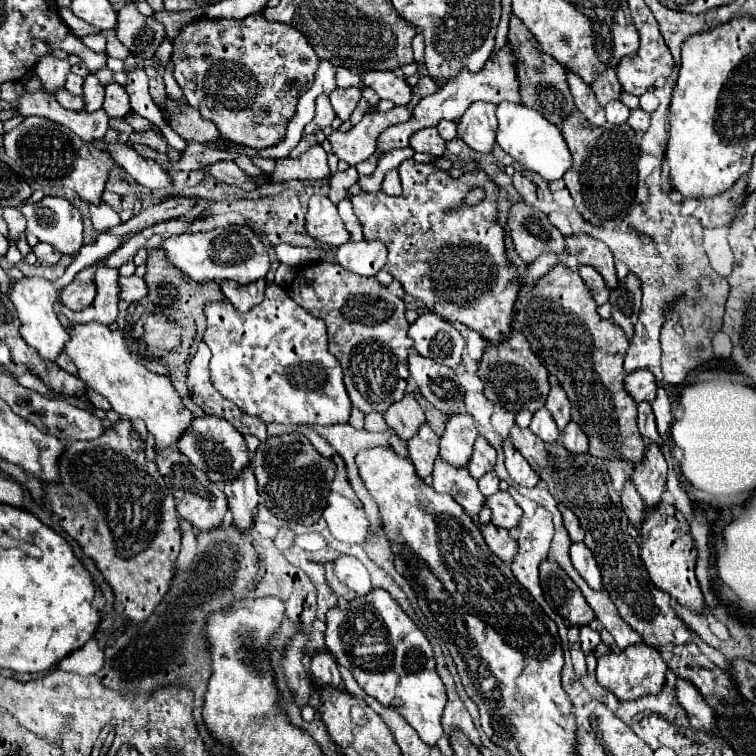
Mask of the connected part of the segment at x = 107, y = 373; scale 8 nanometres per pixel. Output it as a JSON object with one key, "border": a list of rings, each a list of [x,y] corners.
{"border":[[[60,319],[66,331],[70,331],[70,341],[64,347],[64,353],[74,361],[78,367],[78,377],[96,393],[104,395],[112,409],[122,415],[124,419],[142,419],[146,423],[148,433],[154,437],[154,447],[176,447],[180,435],[188,429],[194,415],[184,407],[182,397],[174,389],[170,377],[156,375],[142,367],[136,357],[130,353],[124,337],[120,331],[112,331],[100,323],[88,325],[72,325]]]}

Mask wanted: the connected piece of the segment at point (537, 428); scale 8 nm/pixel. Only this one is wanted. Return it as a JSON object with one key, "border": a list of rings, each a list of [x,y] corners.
{"border":[[[540,409],[540,411],[534,413],[532,423],[530,423],[530,431],[534,435],[538,435],[540,439],[544,439],[546,443],[554,443],[560,437],[560,433],[556,429],[556,423],[554,423],[552,415],[546,409]]]}

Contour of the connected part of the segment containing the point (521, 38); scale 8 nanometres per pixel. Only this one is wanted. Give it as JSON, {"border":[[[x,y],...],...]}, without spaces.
{"border":[[[514,13],[510,17],[510,25],[508,25],[508,43],[516,55],[516,75],[518,75],[518,83],[520,83],[522,105],[538,111],[550,123],[560,125],[574,111],[574,99],[570,95],[568,83],[566,83],[564,67],[560,63],[556,63],[556,59],[552,59],[552,55],[544,53],[538,47],[534,35],[528,31],[528,27],[524,27],[524,23],[520,23],[520,19]]]}

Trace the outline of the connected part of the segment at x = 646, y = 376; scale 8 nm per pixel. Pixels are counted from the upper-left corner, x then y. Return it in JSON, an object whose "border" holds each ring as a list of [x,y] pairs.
{"border":[[[634,371],[624,379],[624,389],[636,403],[652,403],[656,399],[656,379],[650,371]]]}

